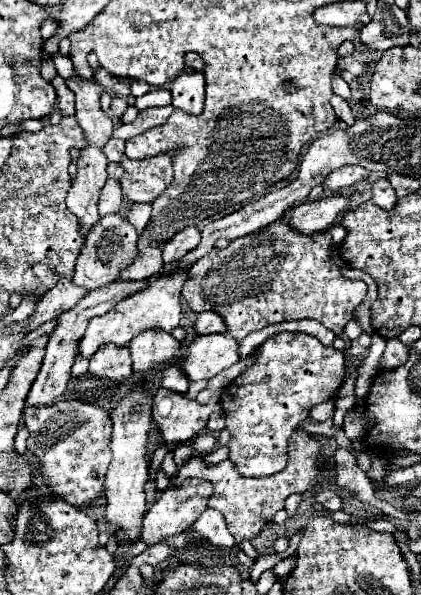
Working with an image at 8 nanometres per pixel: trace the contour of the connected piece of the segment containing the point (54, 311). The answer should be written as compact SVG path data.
M71 279L59 281L59 285L55 285L55 289L51 289L51 293L45 293L39 299L35 313L27 319L23 331L31 333L39 325L43 325L47 321L55 321L63 311L71 309L83 297L83 293L87 293L87 291L79 289L77 285L71 285Z

